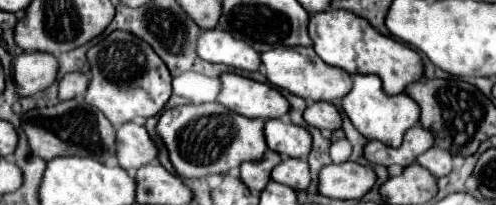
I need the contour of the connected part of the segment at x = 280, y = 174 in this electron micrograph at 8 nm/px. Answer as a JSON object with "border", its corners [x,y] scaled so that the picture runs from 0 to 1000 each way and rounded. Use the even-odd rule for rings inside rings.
{"border":[[[571,776],[558,815],[546,834],[546,873],[558,893],[571,893],[591,922],[619,922],[623,902],[623,805],[615,776]]]}

